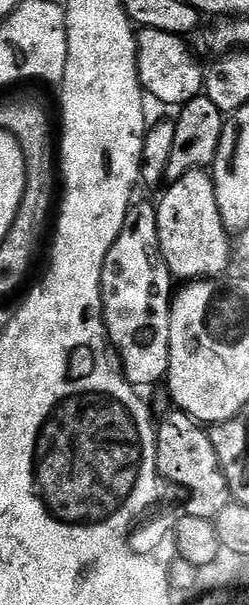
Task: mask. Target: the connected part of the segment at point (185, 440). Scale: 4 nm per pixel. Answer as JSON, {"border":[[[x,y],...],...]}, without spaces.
{"border":[[[171,409],[171,412],[157,423],[155,433],[157,465],[160,476],[171,483],[187,490],[186,514],[202,519],[214,520],[225,505],[232,503],[230,487],[222,465],[218,461],[217,449],[214,448],[208,428],[197,422],[192,415],[184,411]]]}

